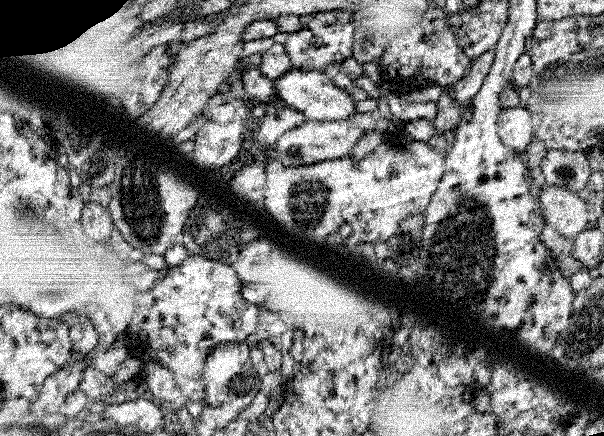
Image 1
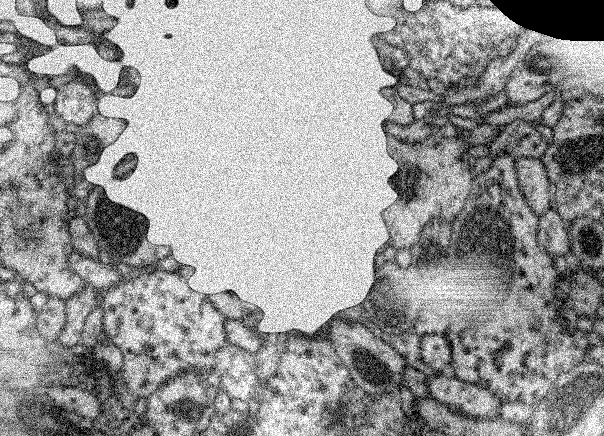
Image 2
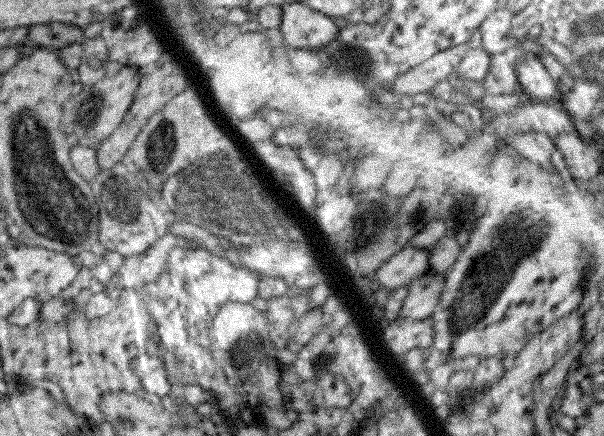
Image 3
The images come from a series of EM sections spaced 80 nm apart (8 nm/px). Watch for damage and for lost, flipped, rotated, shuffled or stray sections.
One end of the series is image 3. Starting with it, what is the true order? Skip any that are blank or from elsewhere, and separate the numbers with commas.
3, 1, 2

